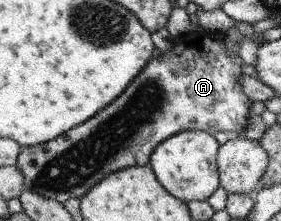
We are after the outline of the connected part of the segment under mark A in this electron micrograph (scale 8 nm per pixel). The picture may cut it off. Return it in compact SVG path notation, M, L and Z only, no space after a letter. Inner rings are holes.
M239 22L228 33L212 33L199 29L173 37L172 49L158 57L151 57L146 67L130 81L128 87L91 119L47 143L21 149L16 167L22 173L24 189L62 205L69 198L82 198L106 175L118 169L147 165L154 147L170 135L176 135L178 131L200 130L210 135L214 135L216 131L226 131L233 137L242 136L250 105L254 101L250 101L242 93L238 83L240 75L244 75L240 70L244 63L242 58L238 57L238 45L246 37L257 45L265 41L262 40L261 33L252 31L252 27L254 24Z

